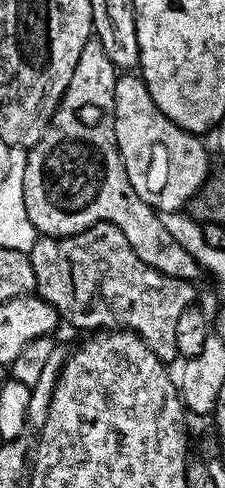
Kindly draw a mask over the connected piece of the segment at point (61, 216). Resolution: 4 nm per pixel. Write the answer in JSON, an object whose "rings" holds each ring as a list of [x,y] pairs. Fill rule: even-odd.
{"rings":[[[95,39],[88,41],[86,47],[82,47],[82,55],[78,55],[74,75],[70,75],[70,87],[66,87],[62,95],[60,107],[52,117],[52,124],[48,126],[42,139],[38,139],[38,143],[27,150],[24,185],[26,212],[37,234],[46,237],[69,237],[103,221],[114,223],[114,227],[118,227],[122,235],[130,239],[130,247],[134,247],[142,263],[154,267],[167,277],[195,282],[196,276],[201,276],[202,273],[200,264],[190,255],[190,251],[186,251],[179,243],[174,243],[170,231],[162,227],[160,213],[147,205],[138,191],[134,191],[134,187],[130,187],[114,131],[114,83],[117,76],[118,70],[106,55],[102,43]]]}

